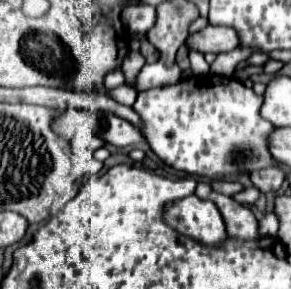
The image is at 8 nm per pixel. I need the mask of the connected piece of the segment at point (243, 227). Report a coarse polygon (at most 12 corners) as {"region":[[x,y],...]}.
{"region":[[200,181],[196,195],[216,203],[226,233],[236,239],[258,239],[252,211]]}

